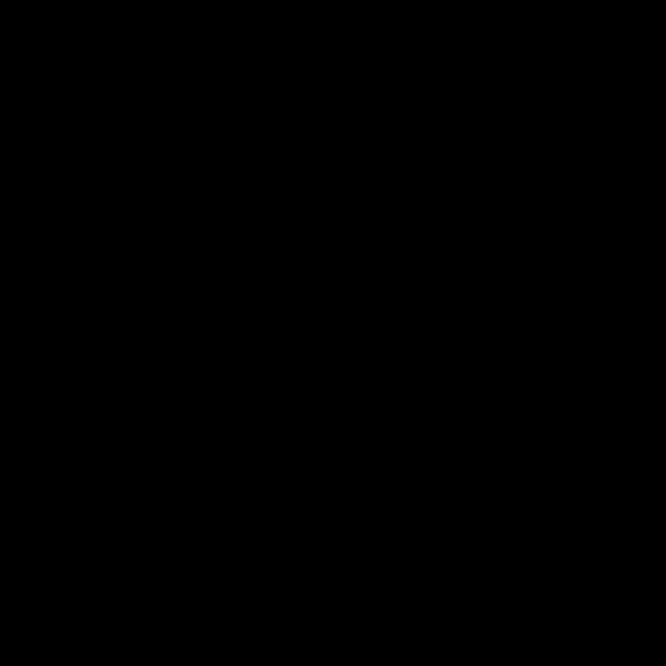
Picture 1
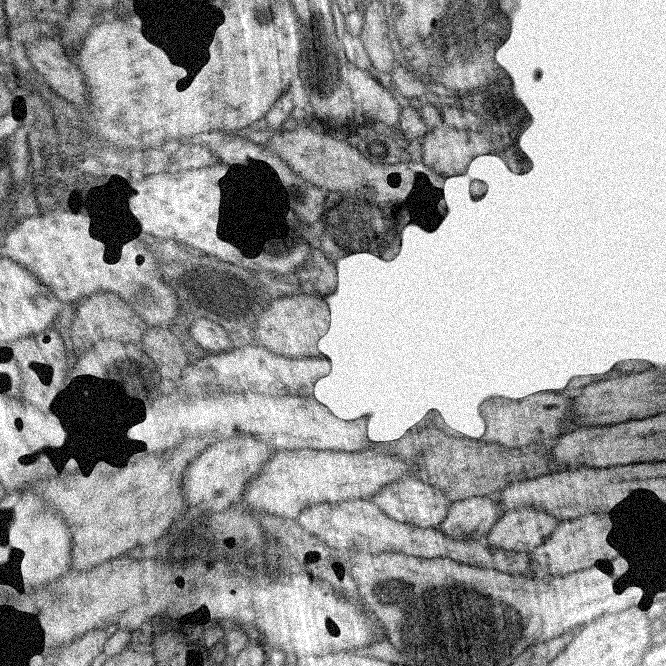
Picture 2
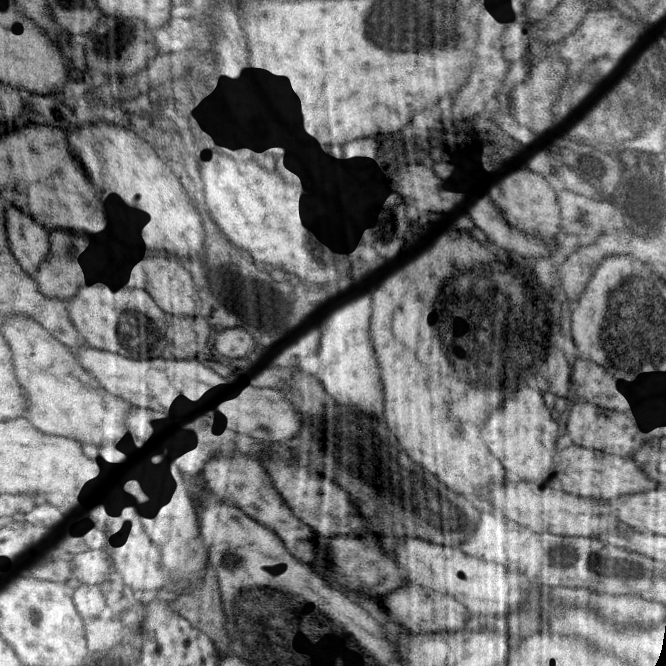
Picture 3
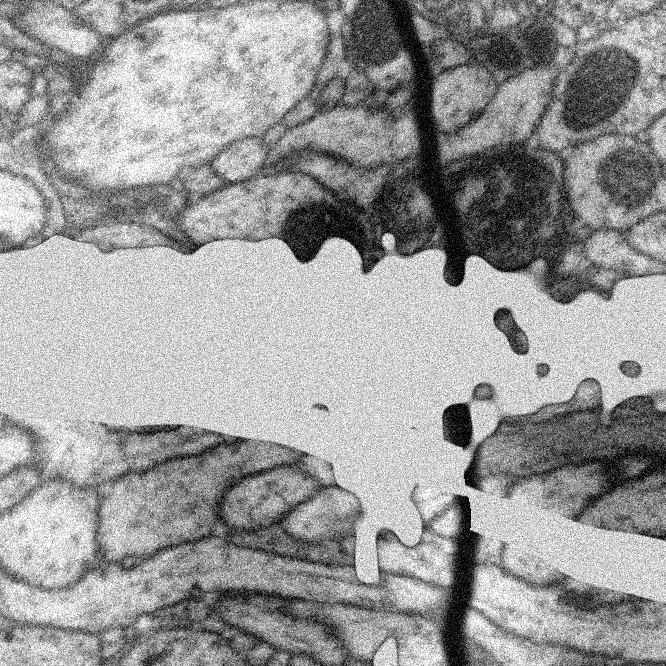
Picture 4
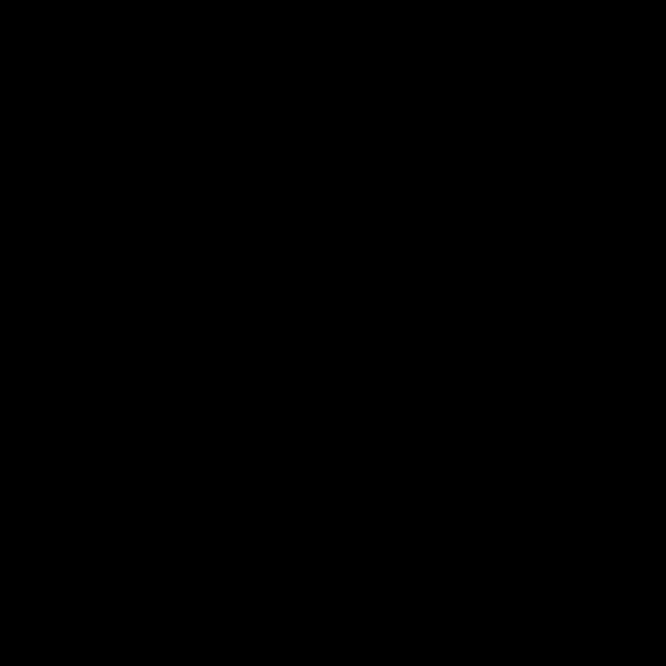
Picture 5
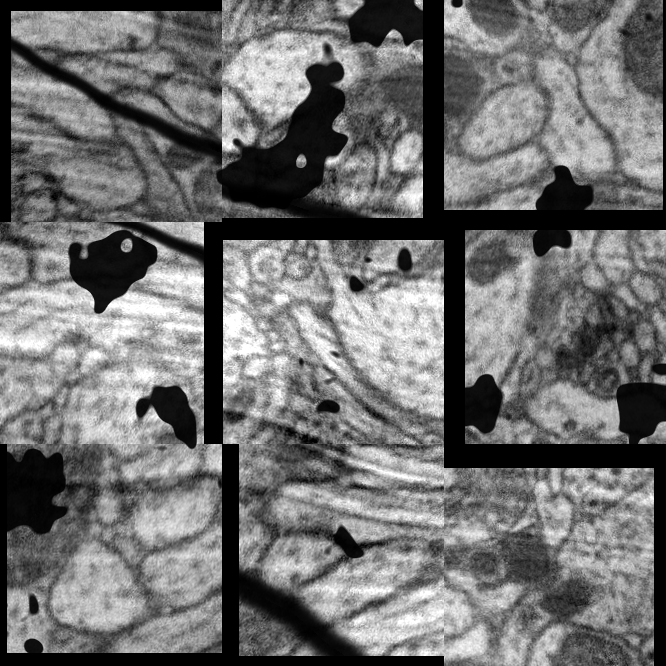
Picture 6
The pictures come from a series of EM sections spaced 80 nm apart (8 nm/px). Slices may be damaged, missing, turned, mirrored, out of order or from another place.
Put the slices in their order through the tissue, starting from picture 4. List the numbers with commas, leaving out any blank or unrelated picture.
4, 2, 6, 3

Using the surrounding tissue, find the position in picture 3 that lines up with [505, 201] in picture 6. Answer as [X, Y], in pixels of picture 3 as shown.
[278, 402]

